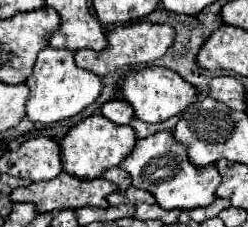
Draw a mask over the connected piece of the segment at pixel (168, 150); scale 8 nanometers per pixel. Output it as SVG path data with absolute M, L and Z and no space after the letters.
M162 130L138 140L132 154L120 162L120 168L124 168L132 176L132 184L136 188L150 190L156 202L166 210L192 210L198 206L212 204L216 200L216 188L222 182L222 176L218 174L216 166L194 168L194 164L190 164L186 156L184 144L178 144L170 130Z

